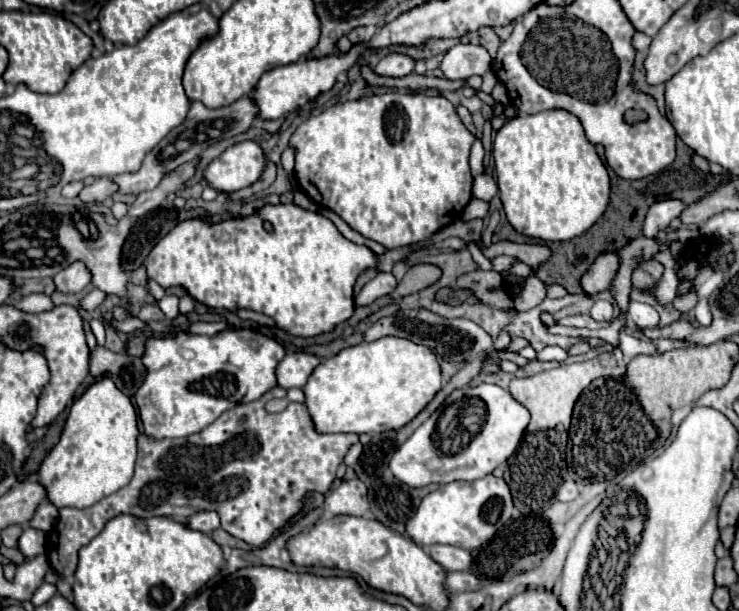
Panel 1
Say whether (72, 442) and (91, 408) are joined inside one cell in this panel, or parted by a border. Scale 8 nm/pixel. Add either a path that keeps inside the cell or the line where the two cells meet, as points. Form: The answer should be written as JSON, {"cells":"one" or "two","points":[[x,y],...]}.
{"cells":"one","points":[[77,438]]}

